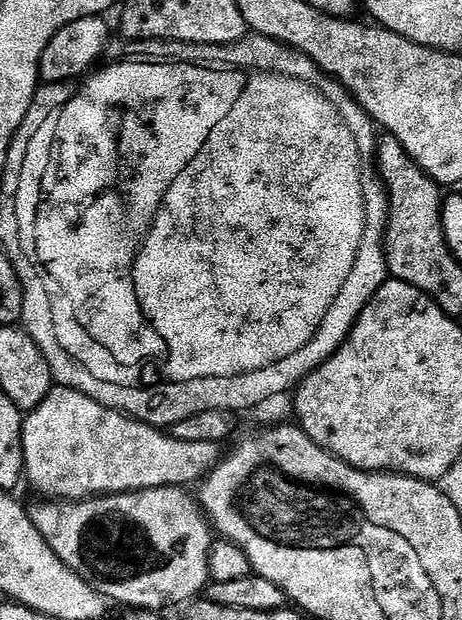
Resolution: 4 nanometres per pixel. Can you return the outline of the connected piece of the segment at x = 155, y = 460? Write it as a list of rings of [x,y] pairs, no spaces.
[[[51,387],[49,394],[44,398],[44,402],[40,402],[40,406],[33,408],[22,422],[22,453],[24,454],[24,462],[26,463],[24,469],[25,479],[28,481],[28,484],[30,480],[31,486],[40,495],[46,496],[42,498],[53,498],[58,502],[81,502],[100,496],[117,496],[122,492],[143,492],[149,488],[182,488],[183,486],[187,486],[186,484],[194,483],[194,485],[197,485],[208,471],[208,463],[206,464],[208,445],[204,442],[180,442],[169,436],[165,431],[158,431],[162,430],[159,430],[149,422],[136,420],[129,414],[123,414],[117,408],[103,404],[101,400],[87,394],[85,391],[77,392],[74,387]]]

